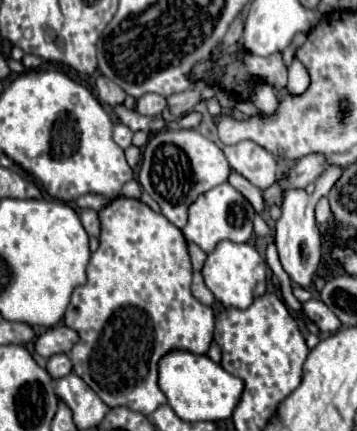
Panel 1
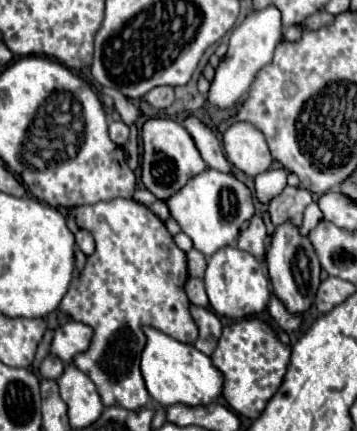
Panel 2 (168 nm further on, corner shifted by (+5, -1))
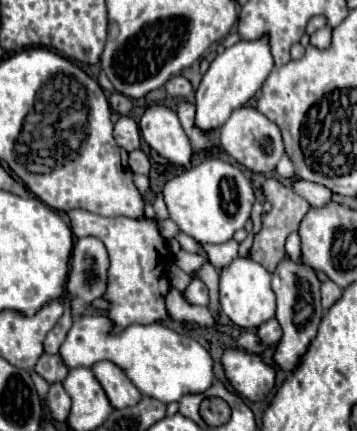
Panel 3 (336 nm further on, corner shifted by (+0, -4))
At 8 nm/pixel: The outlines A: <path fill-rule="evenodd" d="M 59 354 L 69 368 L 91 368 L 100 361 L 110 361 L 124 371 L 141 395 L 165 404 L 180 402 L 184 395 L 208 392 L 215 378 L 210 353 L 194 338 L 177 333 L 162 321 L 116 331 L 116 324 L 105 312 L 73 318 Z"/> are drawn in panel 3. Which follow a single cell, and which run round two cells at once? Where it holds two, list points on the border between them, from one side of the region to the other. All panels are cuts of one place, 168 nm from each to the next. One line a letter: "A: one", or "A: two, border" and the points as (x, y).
A: one

